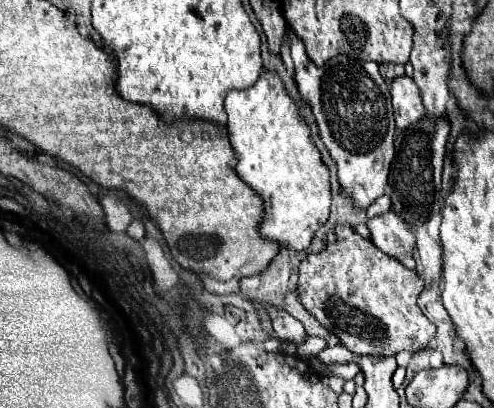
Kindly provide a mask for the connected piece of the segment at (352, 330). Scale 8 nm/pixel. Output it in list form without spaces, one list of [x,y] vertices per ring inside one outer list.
[[[334,225],[336,243],[326,245],[320,253],[308,255],[300,263],[298,297],[304,309],[354,355],[390,357],[400,351],[416,353],[436,335],[436,325],[422,313],[416,299],[424,281],[416,271],[392,261],[370,239],[360,237],[352,225]]]

